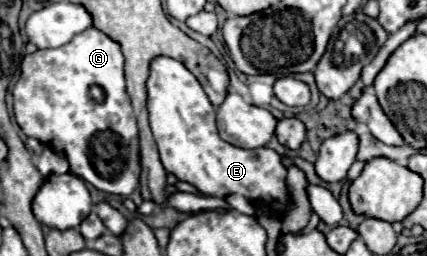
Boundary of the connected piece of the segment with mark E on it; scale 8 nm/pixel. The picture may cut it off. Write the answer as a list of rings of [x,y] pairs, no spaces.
[[[166,56],[152,60],[150,78],[148,78],[148,112],[150,112],[150,128],[160,150],[160,160],[164,168],[172,172],[178,180],[196,186],[206,196],[224,198],[230,192],[238,192],[246,196],[250,202],[262,200],[270,204],[276,218],[282,218],[284,206],[288,204],[288,192],[286,192],[286,168],[282,166],[280,156],[270,148],[244,150],[224,142],[216,130],[216,110],[212,102],[208,100],[204,88],[194,78],[194,74],[178,60],[172,60]]]

